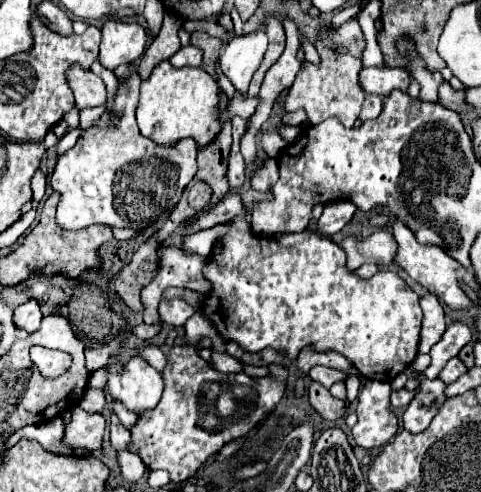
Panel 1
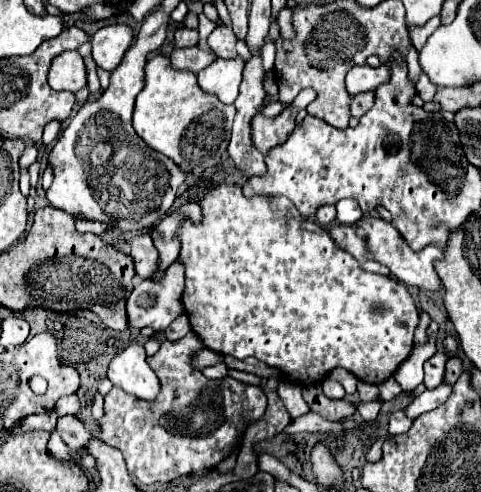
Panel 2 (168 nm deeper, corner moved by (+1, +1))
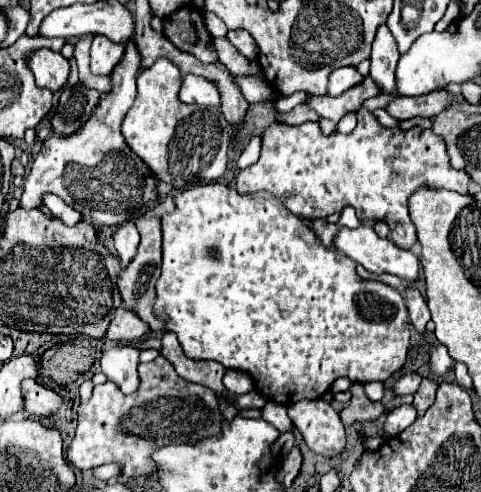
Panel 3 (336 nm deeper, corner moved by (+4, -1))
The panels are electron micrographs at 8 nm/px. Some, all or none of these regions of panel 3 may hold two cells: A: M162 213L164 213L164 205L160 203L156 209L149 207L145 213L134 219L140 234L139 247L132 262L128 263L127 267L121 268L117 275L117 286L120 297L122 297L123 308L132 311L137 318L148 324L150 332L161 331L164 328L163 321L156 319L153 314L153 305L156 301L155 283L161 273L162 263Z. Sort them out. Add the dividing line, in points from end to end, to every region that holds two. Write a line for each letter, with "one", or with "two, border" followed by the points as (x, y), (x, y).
A: one

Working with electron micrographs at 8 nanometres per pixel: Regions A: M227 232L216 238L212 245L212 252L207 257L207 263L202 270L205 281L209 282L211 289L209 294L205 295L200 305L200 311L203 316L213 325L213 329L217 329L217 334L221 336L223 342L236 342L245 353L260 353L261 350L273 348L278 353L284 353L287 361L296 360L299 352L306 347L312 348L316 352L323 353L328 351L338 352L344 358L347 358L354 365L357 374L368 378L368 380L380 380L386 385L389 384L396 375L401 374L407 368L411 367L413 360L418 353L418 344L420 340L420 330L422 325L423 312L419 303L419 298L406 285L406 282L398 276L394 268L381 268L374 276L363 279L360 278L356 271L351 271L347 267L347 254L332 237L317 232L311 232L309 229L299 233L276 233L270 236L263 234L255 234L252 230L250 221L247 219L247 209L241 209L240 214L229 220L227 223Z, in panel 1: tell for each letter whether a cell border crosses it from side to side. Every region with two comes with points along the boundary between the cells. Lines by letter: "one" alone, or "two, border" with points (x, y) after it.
A: one

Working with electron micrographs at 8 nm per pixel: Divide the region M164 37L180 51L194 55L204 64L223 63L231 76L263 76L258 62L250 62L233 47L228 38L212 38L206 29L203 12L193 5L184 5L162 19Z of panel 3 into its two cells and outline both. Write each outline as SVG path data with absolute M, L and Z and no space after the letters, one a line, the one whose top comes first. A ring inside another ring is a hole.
M184 5L162 19L164 37L180 51L194 55L204 64L218 63L213 38L206 29L203 12L193 5Z
M213 38L213 50L218 52L218 63L223 63L231 76L263 76L258 62L246 59L228 38Z

